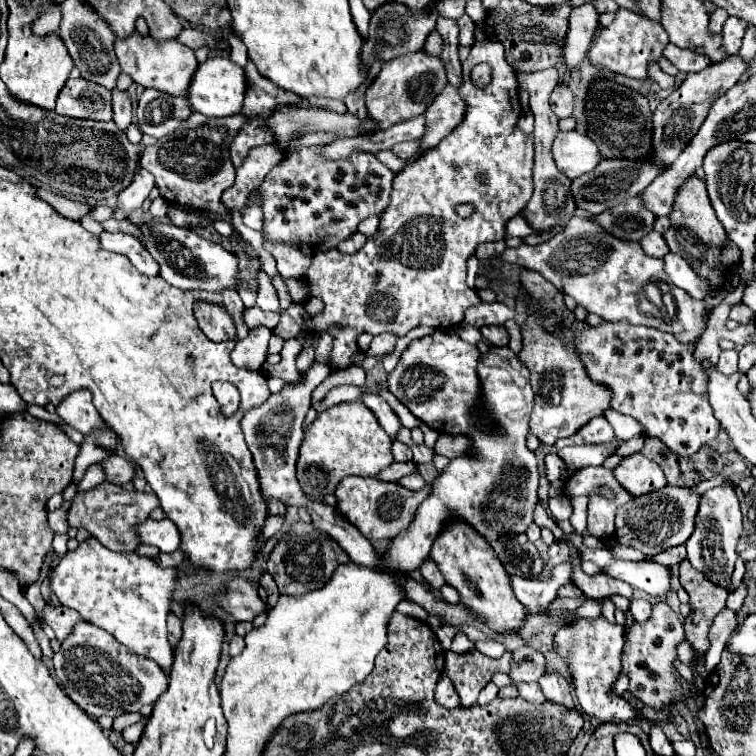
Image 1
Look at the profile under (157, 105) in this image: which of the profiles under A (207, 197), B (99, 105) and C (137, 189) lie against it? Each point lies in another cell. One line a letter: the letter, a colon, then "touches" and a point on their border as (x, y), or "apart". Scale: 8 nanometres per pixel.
A: touches (177, 127)
B: apart
C: apart

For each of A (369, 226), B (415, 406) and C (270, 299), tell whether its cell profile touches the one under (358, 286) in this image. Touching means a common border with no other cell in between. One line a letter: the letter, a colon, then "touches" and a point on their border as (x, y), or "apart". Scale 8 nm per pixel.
A: touches (376, 228)
B: touches (444, 327)
C: apart

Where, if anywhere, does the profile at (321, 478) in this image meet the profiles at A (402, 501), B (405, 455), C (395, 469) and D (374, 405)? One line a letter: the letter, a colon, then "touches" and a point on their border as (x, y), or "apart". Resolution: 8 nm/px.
A: touches (352, 475)
B: touches (391, 450)
C: touches (383, 469)
D: touches (376, 419)

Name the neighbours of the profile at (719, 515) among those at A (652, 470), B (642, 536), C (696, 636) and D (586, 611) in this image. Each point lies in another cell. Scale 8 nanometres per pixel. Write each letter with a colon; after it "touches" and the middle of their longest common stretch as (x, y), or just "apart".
A: apart
B: touches (694, 520)
C: touches (705, 577)
D: apart

